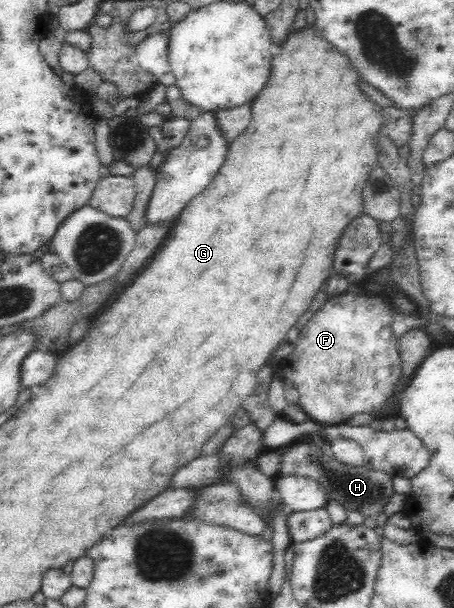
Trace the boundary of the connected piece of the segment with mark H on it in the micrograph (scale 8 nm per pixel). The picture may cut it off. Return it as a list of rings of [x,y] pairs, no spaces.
[[[295,442],[283,448],[283,462],[281,462],[280,476],[303,476],[315,479],[327,493],[329,502],[339,502],[346,509],[361,511],[365,517],[375,517],[390,496],[395,493],[391,486],[393,476],[373,470],[368,466],[349,466],[341,464],[332,456],[330,443],[326,443],[319,451],[312,442]]]

